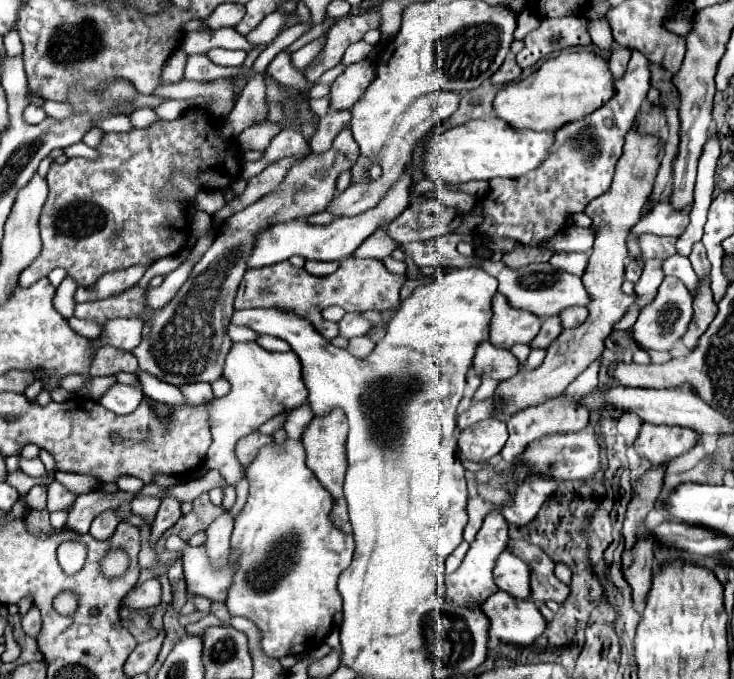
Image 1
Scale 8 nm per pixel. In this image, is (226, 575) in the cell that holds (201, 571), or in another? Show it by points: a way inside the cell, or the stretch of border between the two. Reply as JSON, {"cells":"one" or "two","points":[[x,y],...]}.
{"cells":"one","points":[[211,582]]}

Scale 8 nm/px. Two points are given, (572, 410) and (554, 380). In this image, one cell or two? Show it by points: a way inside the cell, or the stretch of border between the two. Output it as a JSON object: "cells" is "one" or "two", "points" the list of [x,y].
{"cells":"two","points":[[505,419],[528,406],[544,403],[546,400],[561,396],[566,391],[566,388],[590,364],[593,364],[600,358]]}

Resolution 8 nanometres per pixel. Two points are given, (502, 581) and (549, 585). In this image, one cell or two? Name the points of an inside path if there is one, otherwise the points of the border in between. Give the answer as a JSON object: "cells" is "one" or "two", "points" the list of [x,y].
{"cells":"two","points":[[505,551],[511,552],[514,556],[520,558],[520,560],[523,560],[525,563],[528,563],[531,574],[531,599]]}

